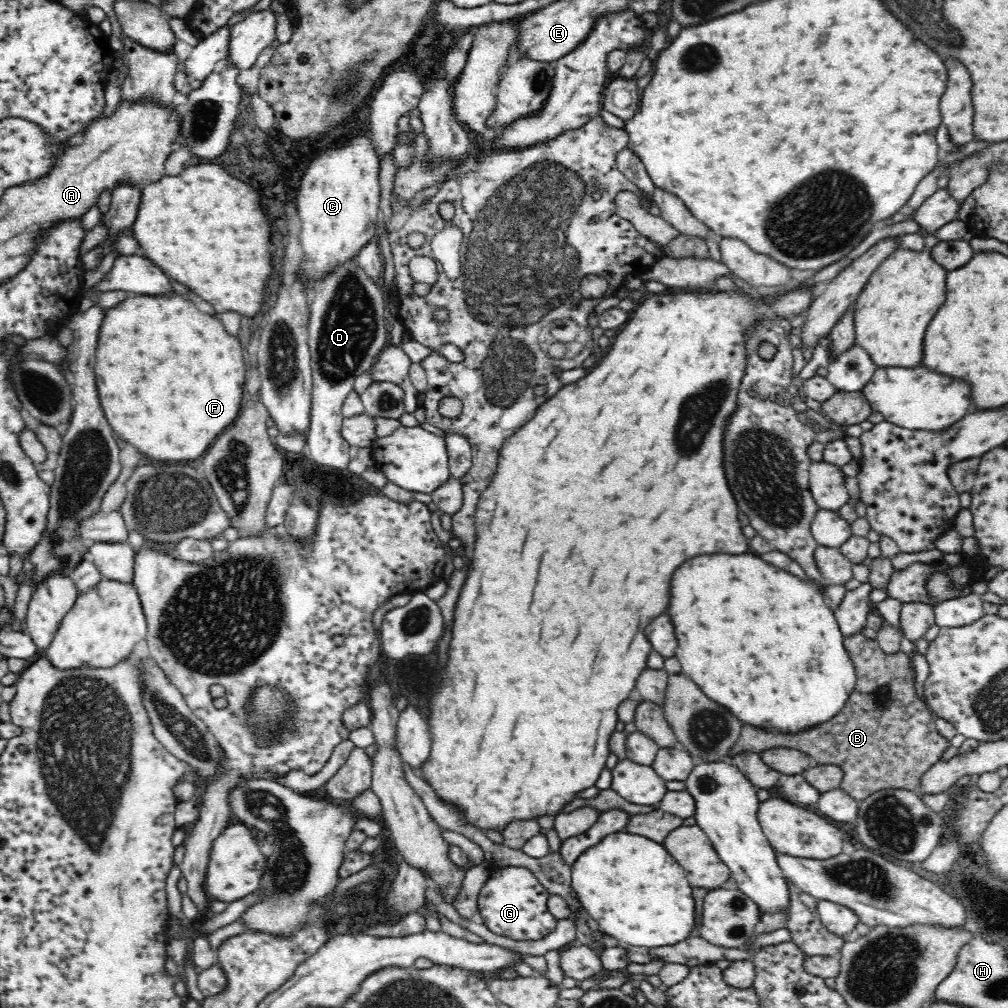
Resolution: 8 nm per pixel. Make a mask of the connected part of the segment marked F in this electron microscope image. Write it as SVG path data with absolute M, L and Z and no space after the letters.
M129 295L104 310L96 352L98 392L106 406L106 418L113 432L128 440L140 452L163 460L196 460L200 458L240 414L246 360L240 342L224 332L218 318L198 310L198 306L180 296Z

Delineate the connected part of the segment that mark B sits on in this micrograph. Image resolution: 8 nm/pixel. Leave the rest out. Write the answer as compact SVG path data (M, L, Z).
M863 634L846 639L845 648L846 653L848 653L848 657L850 657L850 661L852 661L852 667L854 667L855 685L854 690L850 692L848 698L845 700L842 710L840 710L840 712L838 712L834 718L830 718L828 722L822 722L822 724L818 724L818 726L804 728L804 730L800 730L800 732L784 732L784 734L782 734L782 732L770 732L770 730L764 730L764 728L758 728L758 726L756 726L756 728L754 728L754 726L744 726L744 728L742 728L742 734L740 734L739 737L740 740L737 740L734 743L734 746L730 748L728 751L728 756L736 756L736 754L740 754L742 752L754 752L760 754L762 751L774 747L788 747L800 750L805 752L807 755L810 755L818 765L840 765L842 770L844 770L844 780L842 780L840 788L850 793L850 795L852 795L852 797L854 797L857 801L863 801L868 795L889 788L906 788L908 790L917 792L920 787L920 782L922 782L922 776L924 776L925 772L930 770L930 766L934 766L936 762L940 761L940 755L946 750L946 747L950 747L950 743L938 733L938 730L936 730L935 717L924 703L924 700L920 701L920 699L914 695L915 669L911 664L911 659L902 653L897 653L894 655L884 653L876 639L874 640L866 638L866 636Z

